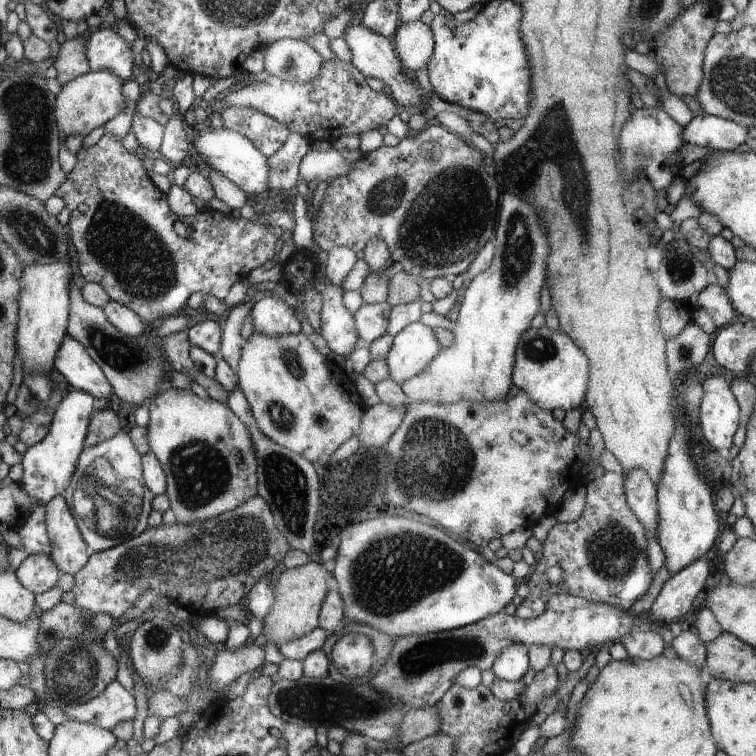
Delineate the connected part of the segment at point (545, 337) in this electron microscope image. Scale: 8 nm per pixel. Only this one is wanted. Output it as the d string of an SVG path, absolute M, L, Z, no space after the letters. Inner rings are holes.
M545 325L542 328L530 328L523 334L515 355L513 370L513 384L518 390L538 402L544 409L554 411L562 408L566 412L584 406L587 393L591 386L591 366L582 349L574 342L570 335L560 329L550 329Z

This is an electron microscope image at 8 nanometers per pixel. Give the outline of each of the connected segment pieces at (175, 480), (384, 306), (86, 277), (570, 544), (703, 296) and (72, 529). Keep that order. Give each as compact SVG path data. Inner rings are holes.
M165 385L146 406L150 411L149 448L167 477L165 494L177 523L188 525L220 517L258 495L257 463L250 430L226 403Z
M386 302L363 303L353 315L355 328L361 344L370 344L388 332L392 306Z
M105 133L97 144L90 148L82 147L77 152L76 167L70 174L67 173L67 182L55 194L64 199L65 208L71 212L67 226L71 231L73 258L80 281L99 285L111 300L122 303L132 311L136 310L140 319L144 318L146 322L157 320L158 324L164 317L187 311L186 300L195 292L224 299L236 282L249 276L252 268L272 259L278 236L269 225L242 217L231 218L231 214L223 216L218 213L216 220L214 211L206 214L203 209L197 216L186 219L173 214L167 196L154 186L142 165L143 161L137 155L137 152L126 150L119 137ZM178 221L194 228L190 238L180 238L176 234L174 225Z
M606 471L602 477L588 482L585 486L585 510L582 517L575 522L560 523L550 530L548 538L542 543L536 564L526 578L530 587L530 594L524 598L520 607L514 610L515 616L520 619L534 619L545 612L548 596L553 593L565 593L574 597L581 597L594 603L607 603L622 609L629 610L632 604L648 592L652 586L652 568L646 556L646 530L641 520L634 514L627 502L626 478L621 474ZM550 568L560 568L562 580L558 584L552 583L548 571Z
M719 284L709 285L695 298L696 304L714 315L718 329L732 323L735 309L731 299Z
M61 494L46 508L47 536L52 546L50 556L62 573L77 574L90 559L74 512L70 511Z

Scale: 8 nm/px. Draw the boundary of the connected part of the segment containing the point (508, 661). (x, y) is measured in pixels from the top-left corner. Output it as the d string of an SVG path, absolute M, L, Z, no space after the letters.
M513 645L501 651L491 670L499 680L520 681L531 666L528 664L528 656L529 649L525 645Z

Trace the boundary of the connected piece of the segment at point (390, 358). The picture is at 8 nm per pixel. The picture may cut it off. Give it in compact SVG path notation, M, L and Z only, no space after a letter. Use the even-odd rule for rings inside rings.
M417 321L394 336L386 358L393 382L400 384L416 377L437 358L443 348L435 330Z

